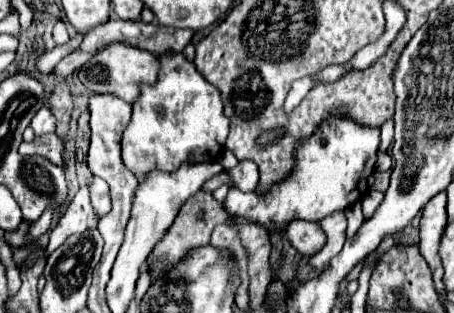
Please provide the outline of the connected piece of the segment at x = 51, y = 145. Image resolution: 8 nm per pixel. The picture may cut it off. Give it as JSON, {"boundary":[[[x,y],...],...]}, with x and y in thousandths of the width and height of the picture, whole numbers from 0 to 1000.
{"boundary":[[[126,428],[77,435],[77,447],[64,454],[64,460],[59,460],[59,454],[46,454],[42,492],[46,492],[46,498],[86,492],[86,498],[112,511],[117,524],[143,537],[143,454],[139,454]]]}

